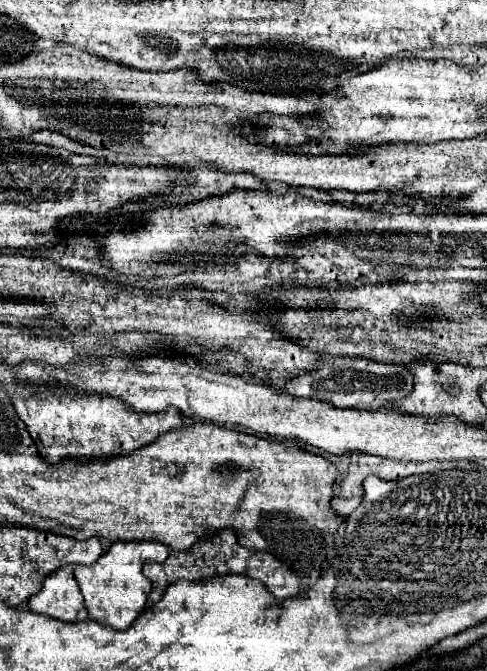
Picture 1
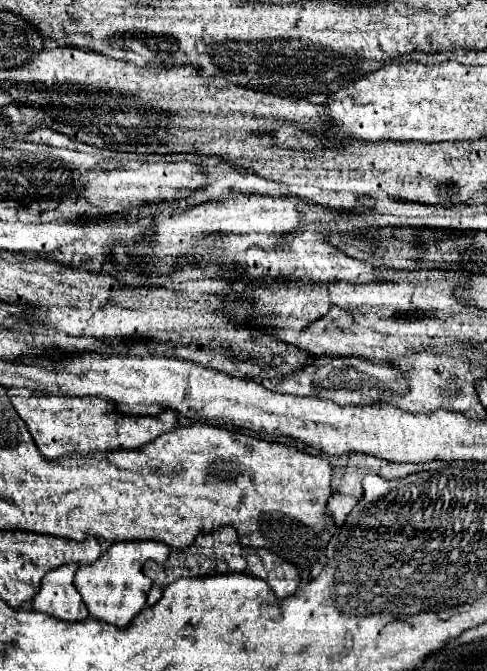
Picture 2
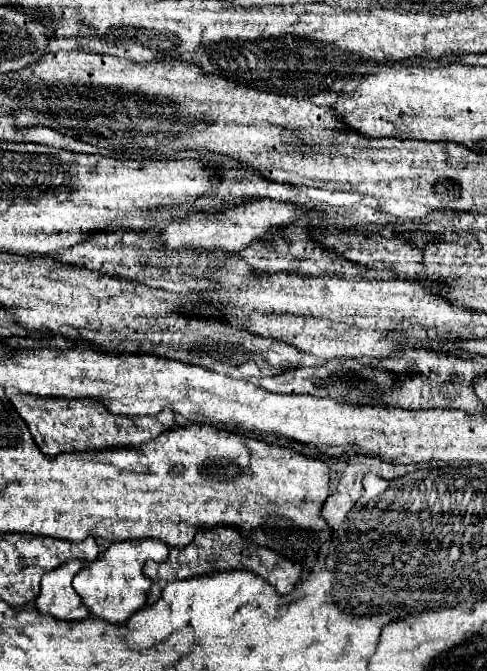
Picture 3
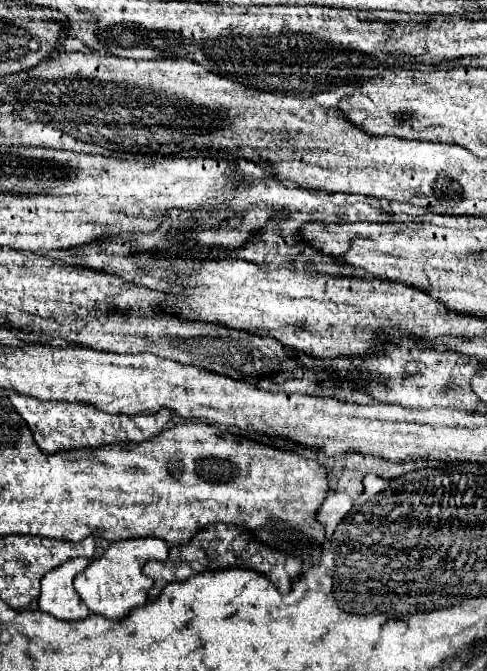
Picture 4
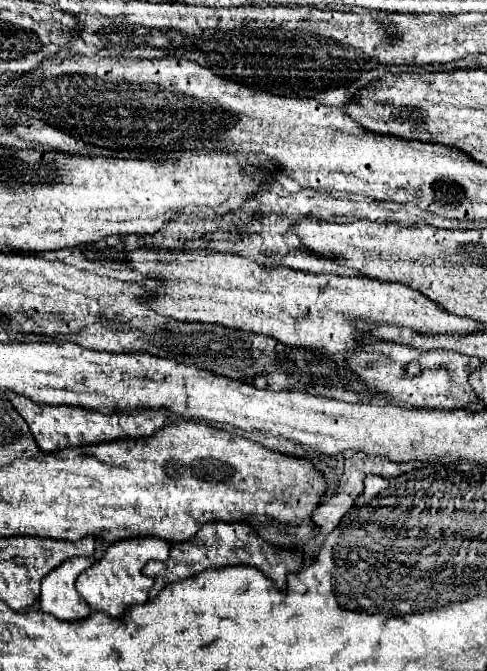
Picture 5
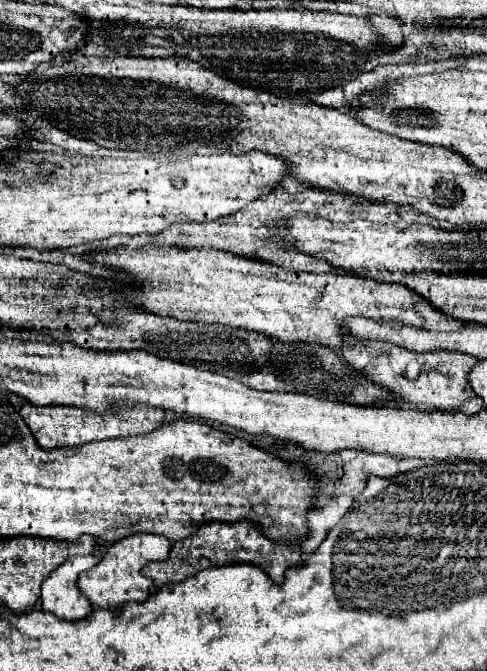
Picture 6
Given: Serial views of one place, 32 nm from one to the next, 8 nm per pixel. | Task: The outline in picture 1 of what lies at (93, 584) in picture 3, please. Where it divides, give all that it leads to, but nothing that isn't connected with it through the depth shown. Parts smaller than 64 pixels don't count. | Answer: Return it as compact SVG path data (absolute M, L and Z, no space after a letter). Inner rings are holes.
M114 542L106 554L100 556L90 566L78 564L74 568L74 578L80 584L88 616L104 626L114 630L128 630L132 622L142 614L152 582L142 574L144 560L164 562L168 558L168 548L156 542Z

